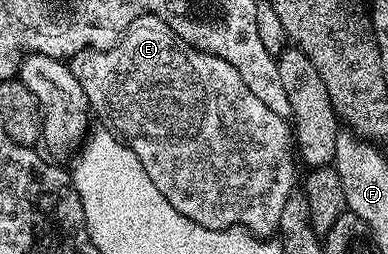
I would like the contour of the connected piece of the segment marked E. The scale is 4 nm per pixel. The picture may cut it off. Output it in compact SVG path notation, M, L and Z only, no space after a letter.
M139 16L137 20L130 22L130 26L125 30L123 36L112 47L84 48L78 54L71 56L70 67L74 78L78 78L82 90L86 94L95 119L97 116L104 123L101 125L107 131L130 150L134 150L134 154L138 154L138 162L142 162L142 170L146 170L146 174L150 174L150 182L154 182L154 186L158 186L158 190L162 190L166 202L170 202L170 206L174 206L174 210L178 210L178 214L190 218L190 222L194 222L198 226L206 226L210 230L244 228L247 232L253 232L255 236L268 238L279 229L286 198L290 198L290 194L298 184L298 176L296 180L297 161L294 159L294 133L285 117L274 114L274 110L270 106L265 106L254 95L254 90L250 90L250 86L246 86L246 82L242 82L242 74L238 74L238 70L234 70L234 66L230 66L230 62L226 62L214 54L206 54L196 48L191 48L182 38L178 38L178 34L174 34L174 30L170 30L170 26L166 22L162 22L158 17Z

